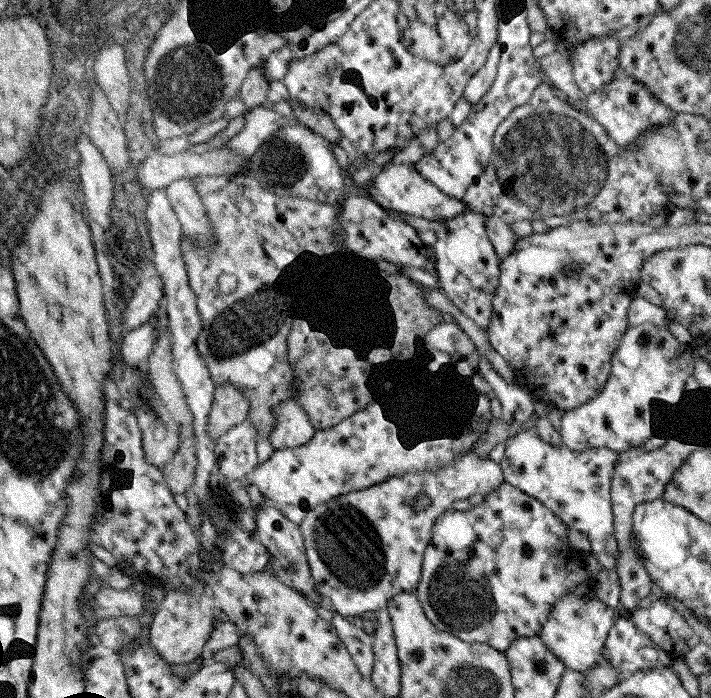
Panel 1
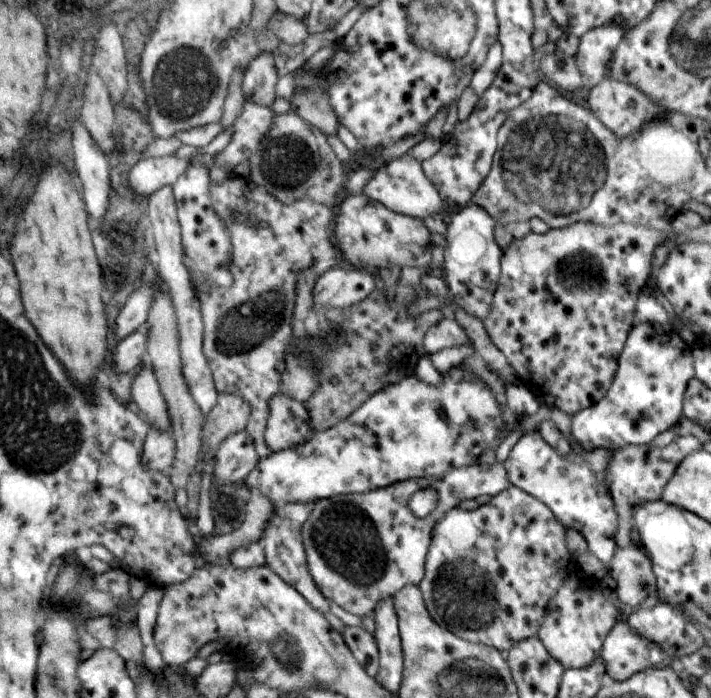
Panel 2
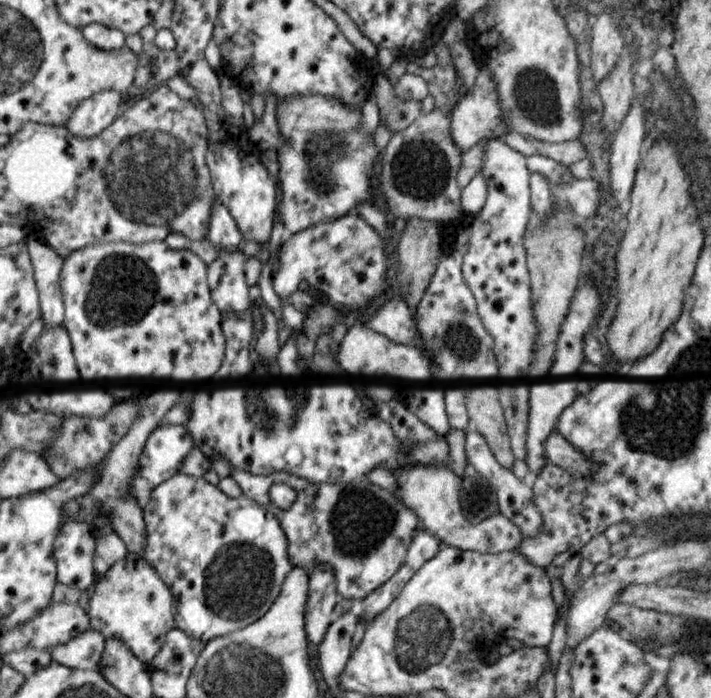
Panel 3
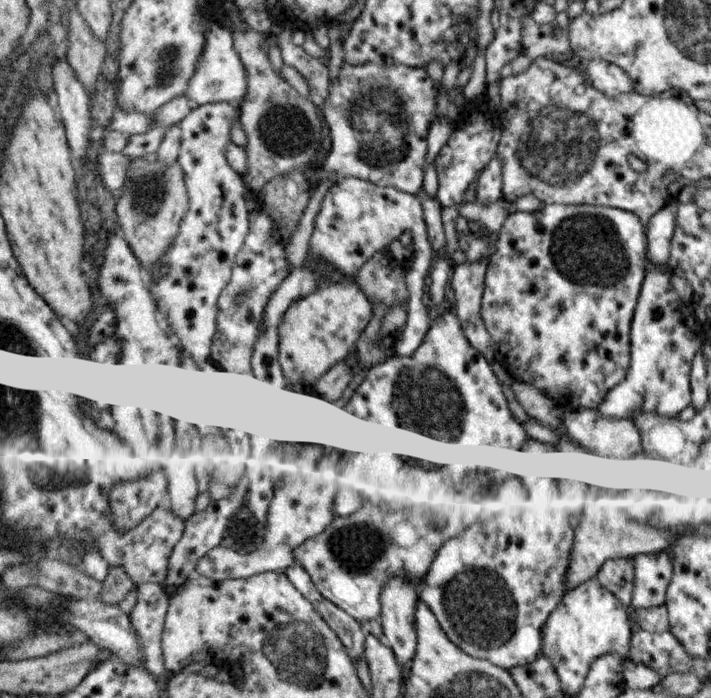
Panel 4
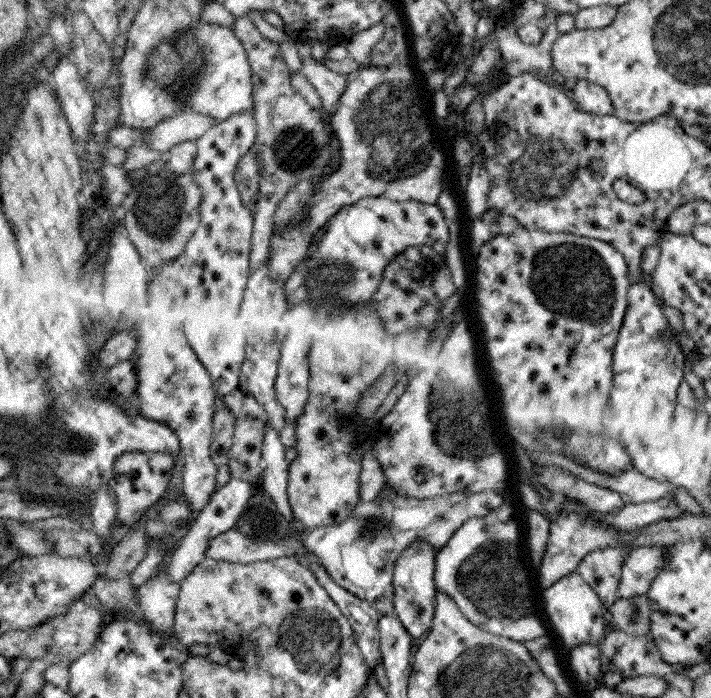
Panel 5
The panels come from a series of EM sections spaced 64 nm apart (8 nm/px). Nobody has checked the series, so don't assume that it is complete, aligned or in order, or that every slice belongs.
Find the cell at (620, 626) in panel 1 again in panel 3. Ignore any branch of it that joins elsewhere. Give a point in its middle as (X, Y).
(84, 652)

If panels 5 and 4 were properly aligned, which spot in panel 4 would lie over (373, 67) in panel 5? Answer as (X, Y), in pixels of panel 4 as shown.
(355, 56)

